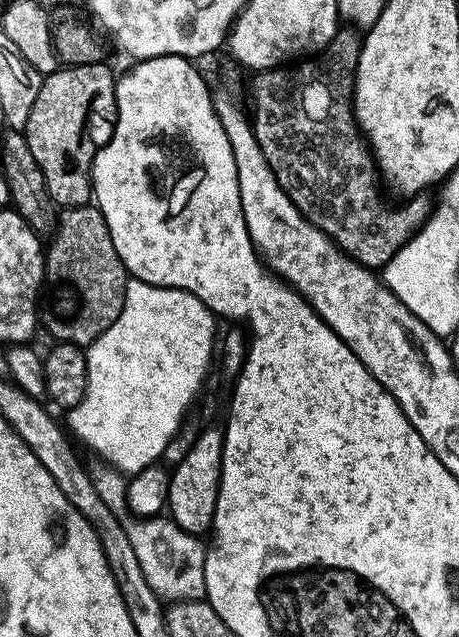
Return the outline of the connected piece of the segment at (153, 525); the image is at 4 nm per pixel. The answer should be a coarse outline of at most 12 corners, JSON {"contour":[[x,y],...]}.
{"contour":[[169,517],[125,523],[167,603],[206,593],[203,539]]}

